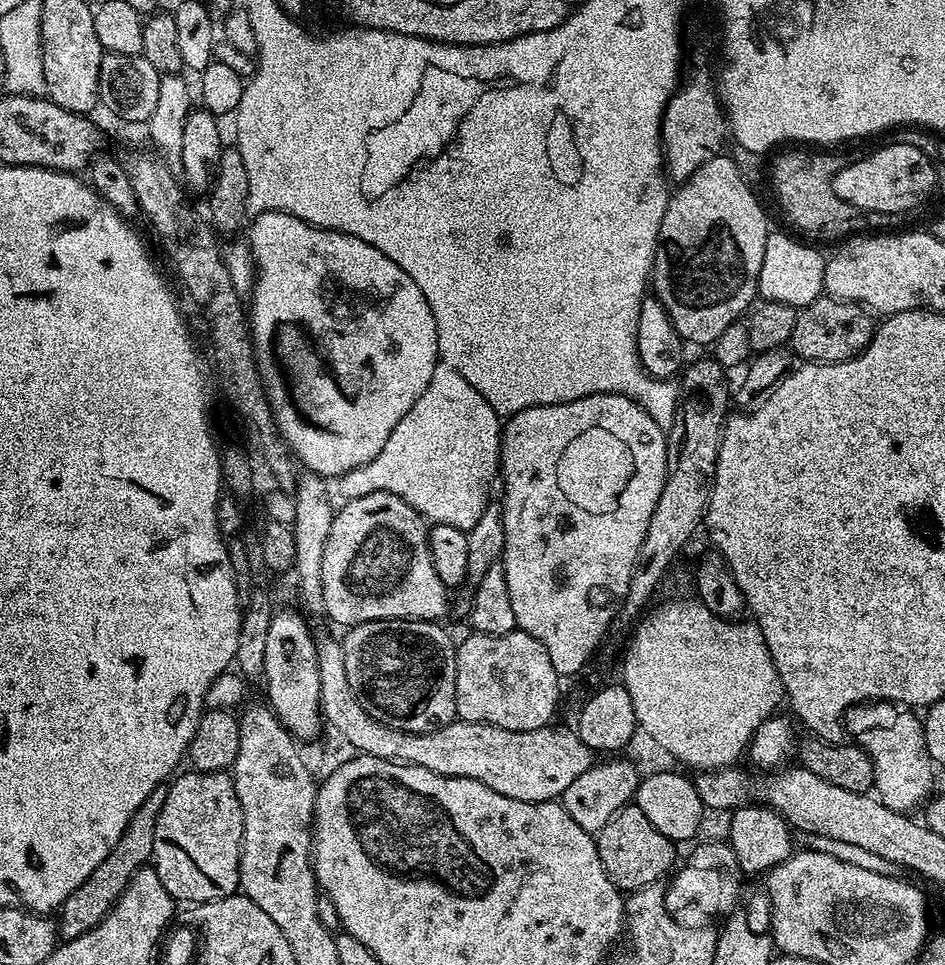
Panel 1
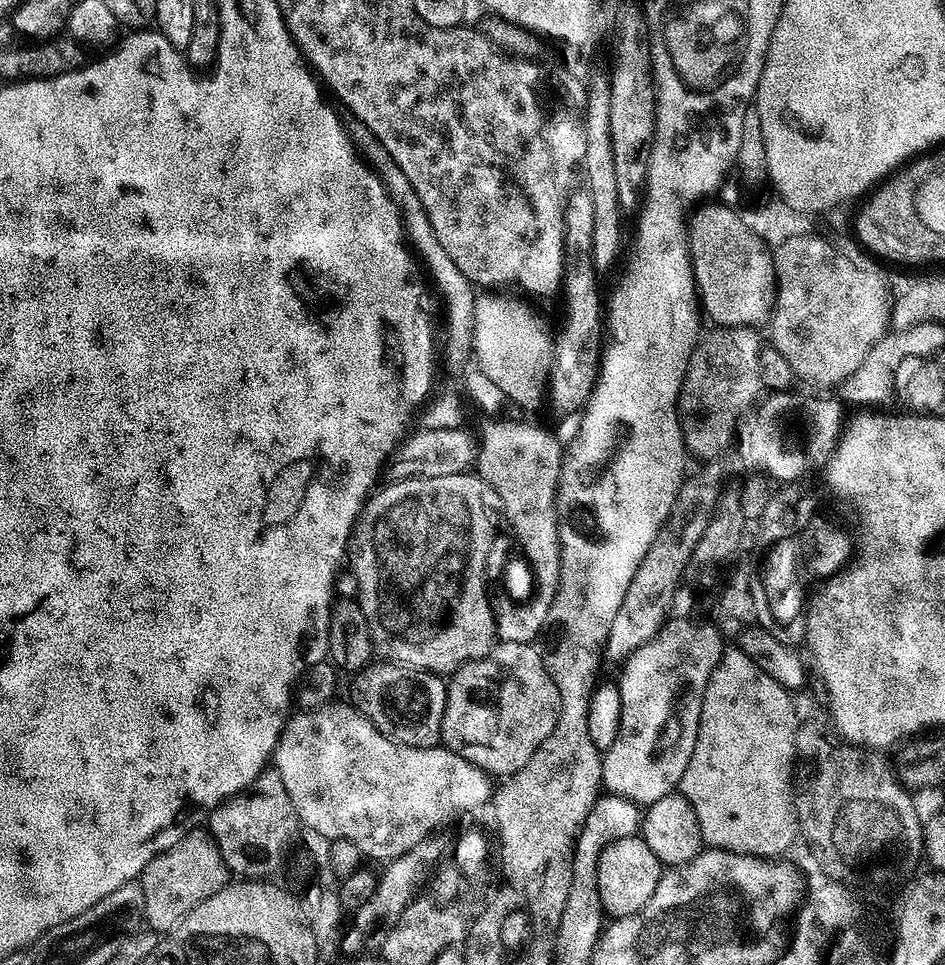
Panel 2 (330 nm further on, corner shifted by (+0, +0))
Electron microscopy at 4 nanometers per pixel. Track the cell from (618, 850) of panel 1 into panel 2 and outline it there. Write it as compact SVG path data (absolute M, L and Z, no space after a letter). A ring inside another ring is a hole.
M627 836L618 838L618 842L610 842L602 850L598 858L598 898L601 909L609 917L638 914L646 902L650 902L650 894L654 894L654 886L658 886L662 865L654 850L646 846L643 836Z

